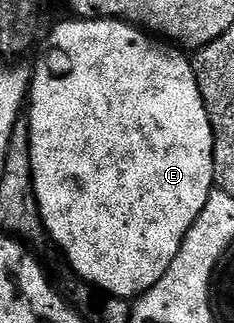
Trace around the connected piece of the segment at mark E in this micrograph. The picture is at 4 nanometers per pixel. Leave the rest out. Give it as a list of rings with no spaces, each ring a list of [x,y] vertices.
[[[74,17],[71,20],[71,23],[60,24],[47,37],[46,44],[42,47],[42,56],[39,57],[38,64],[32,67],[28,92],[28,122],[36,201],[40,205],[45,234],[61,241],[62,247],[66,247],[71,272],[77,278],[79,275],[91,288],[114,295],[118,299],[134,301],[145,295],[148,289],[152,289],[152,285],[156,285],[156,281],[160,281],[164,273],[168,273],[168,265],[172,265],[176,253],[180,253],[180,245],[188,229],[192,229],[196,217],[200,217],[204,205],[208,205],[211,191],[215,190],[212,125],[208,121],[208,109],[204,109],[204,101],[200,97],[193,62],[181,50],[171,49],[155,41],[147,32],[120,19]]]

